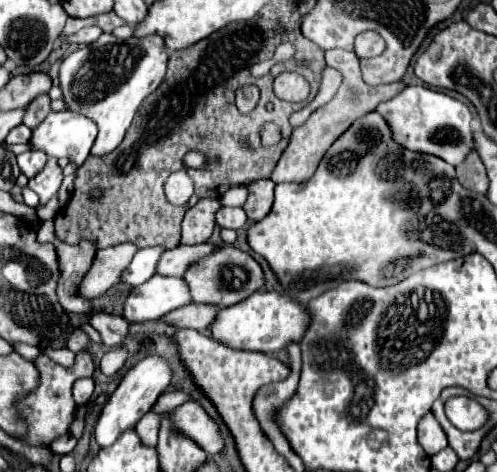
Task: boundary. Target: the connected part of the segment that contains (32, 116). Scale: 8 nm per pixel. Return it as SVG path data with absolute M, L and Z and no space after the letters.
M39 95L39 99L31 101L29 107L27 107L25 125L29 129L35 129L49 113L51 113L51 99L49 99L49 95Z

